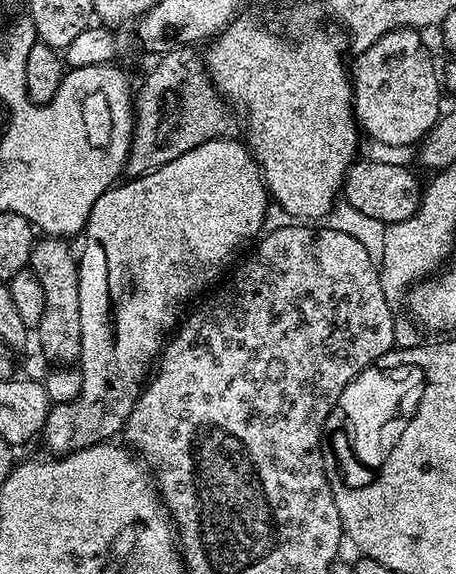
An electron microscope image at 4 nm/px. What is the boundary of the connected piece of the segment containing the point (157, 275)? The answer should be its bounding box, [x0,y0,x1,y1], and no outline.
[41,139,269,457]

